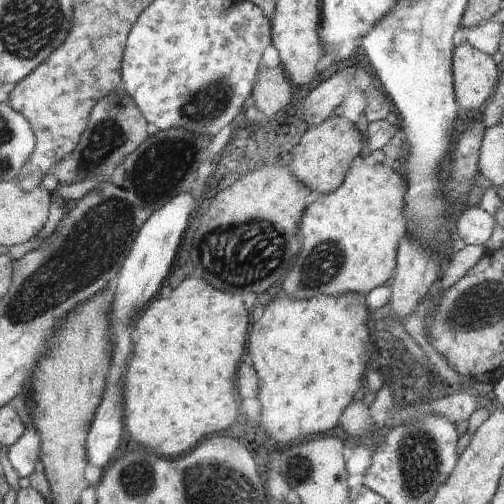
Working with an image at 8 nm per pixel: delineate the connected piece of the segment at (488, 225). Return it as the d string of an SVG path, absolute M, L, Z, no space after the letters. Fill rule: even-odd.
M479 205L465 210L453 225L454 237L462 238L466 245L484 245L492 236L496 219Z

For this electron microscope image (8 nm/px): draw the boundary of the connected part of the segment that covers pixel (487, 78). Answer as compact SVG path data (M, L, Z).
M462 41L452 57L454 94L466 110L478 110L490 99L499 79L499 71L489 54Z

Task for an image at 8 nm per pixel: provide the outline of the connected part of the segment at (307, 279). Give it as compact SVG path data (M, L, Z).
M365 161L347 170L342 186L331 193L320 193L306 207L300 222L302 250L296 264L288 272L282 288L292 298L312 298L318 294L337 297L346 293L367 295L376 287L390 283L397 265L400 239L408 232L405 219L405 194L407 182L402 172L384 166L383 163Z

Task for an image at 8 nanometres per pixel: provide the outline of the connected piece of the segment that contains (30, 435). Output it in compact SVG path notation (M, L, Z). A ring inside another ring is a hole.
M34 422L25 426L22 438L9 446L8 460L19 477L28 477L35 469L36 461L39 459L41 440Z

